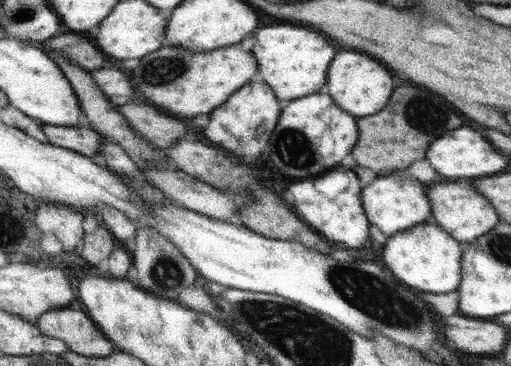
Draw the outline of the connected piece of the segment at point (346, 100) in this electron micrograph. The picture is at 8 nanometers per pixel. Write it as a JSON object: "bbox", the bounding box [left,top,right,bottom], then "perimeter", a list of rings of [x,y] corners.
{"bbox":[325,51,393,117],"perimeter":[[[339,51],[335,55],[335,63],[331,63],[331,71],[327,71],[325,89],[338,104],[339,109],[347,111],[349,115],[365,117],[379,113],[393,91],[393,77],[379,61],[373,61],[367,55],[353,53],[353,51]]]}

